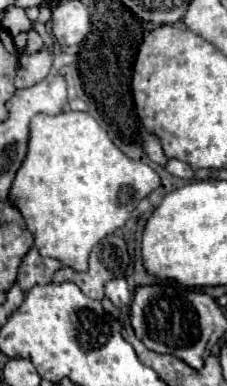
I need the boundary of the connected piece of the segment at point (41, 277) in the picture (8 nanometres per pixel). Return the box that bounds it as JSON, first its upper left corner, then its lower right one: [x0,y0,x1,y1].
[18,246,62,290]

